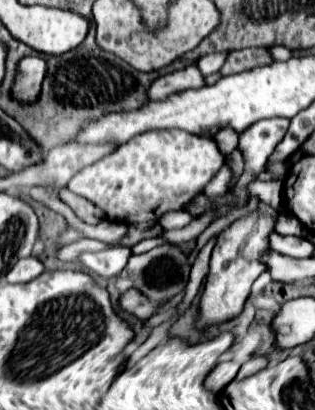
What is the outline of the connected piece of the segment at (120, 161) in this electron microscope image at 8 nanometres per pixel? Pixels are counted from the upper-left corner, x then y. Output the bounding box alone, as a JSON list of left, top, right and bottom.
[67,129,225,223]

